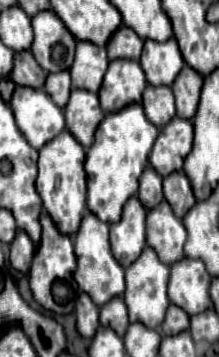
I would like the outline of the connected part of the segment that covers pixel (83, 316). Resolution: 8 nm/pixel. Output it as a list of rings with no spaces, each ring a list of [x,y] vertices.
[[[81,293],[75,305],[75,317],[77,317],[77,331],[85,339],[93,339],[99,329],[99,307],[91,301],[87,293]]]

